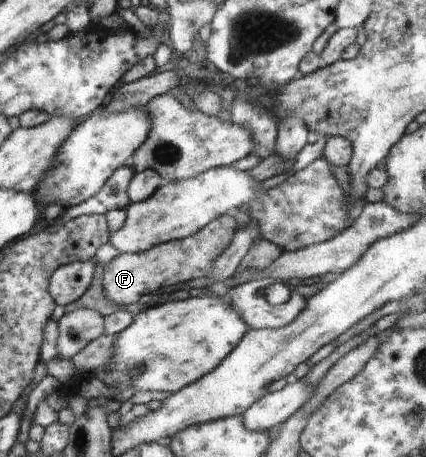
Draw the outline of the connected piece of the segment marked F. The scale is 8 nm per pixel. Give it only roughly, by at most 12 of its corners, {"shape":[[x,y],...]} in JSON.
{"shape":[[225,214],[185,239],[120,253],[104,268],[106,297],[139,302],[205,277],[232,243]]}

